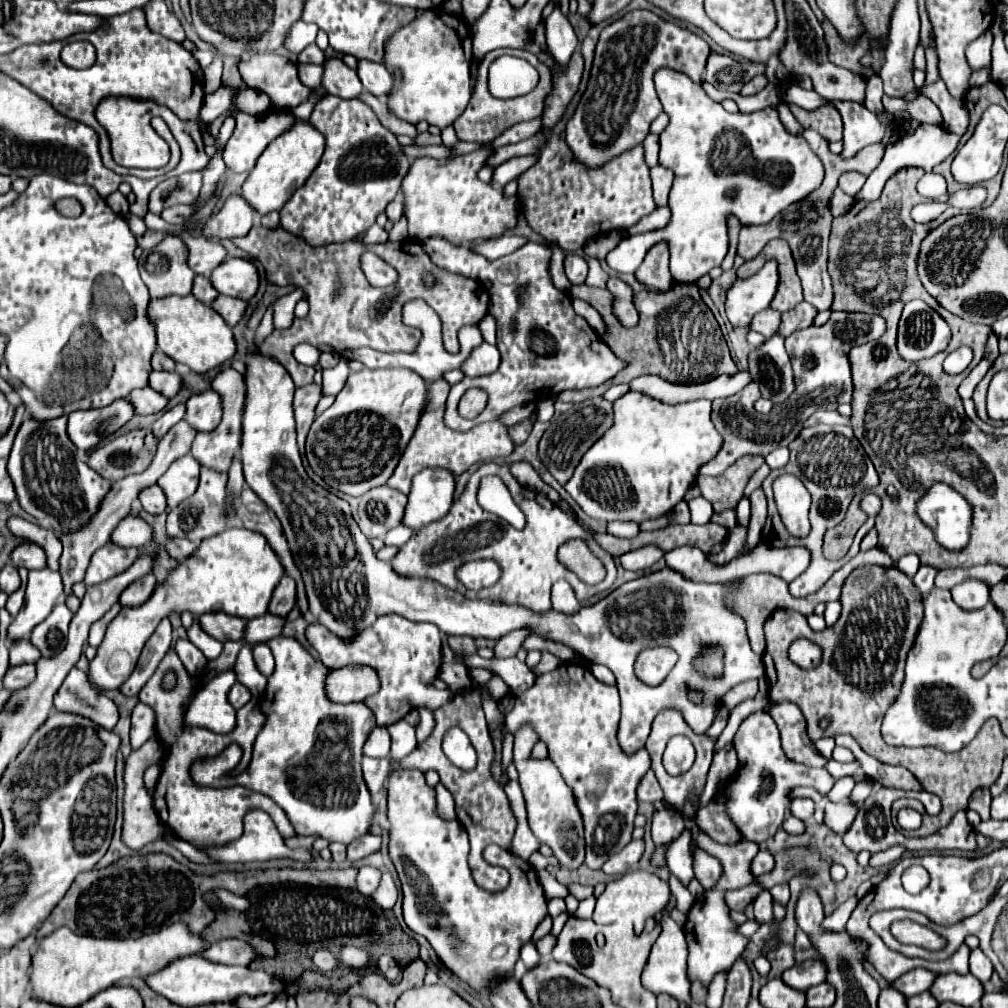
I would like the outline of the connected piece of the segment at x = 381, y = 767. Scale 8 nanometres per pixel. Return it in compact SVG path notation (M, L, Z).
M363 757L363 777L365 783L371 791L371 795L375 795L377 791L383 789L383 783L389 775L389 759L371 759L371 757Z

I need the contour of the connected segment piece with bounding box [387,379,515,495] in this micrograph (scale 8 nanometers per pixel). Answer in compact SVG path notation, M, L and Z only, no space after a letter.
M437 379L433 385L429 385L429 403L427 409L419 421L419 427L409 441L395 473L389 477L387 485L393 489L399 489L401 493L409 493L411 489L411 479L415 473L427 469L427 467L445 467L453 471L455 475L465 473L473 463L477 461L487 461L487 459L497 459L497 457L507 457L513 453L515 445L513 439L509 437L509 431L501 423L481 423L473 427L467 433L453 431L443 423L443 413L445 413L445 399L449 395L451 385L445 379Z

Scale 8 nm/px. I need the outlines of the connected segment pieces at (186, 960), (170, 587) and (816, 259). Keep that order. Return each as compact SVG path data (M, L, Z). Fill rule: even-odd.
M197 955L181 957L171 965L167 965L163 971L145 977L145 981L153 991L183 1007L197 1007L197 1005L209 1005L209 1003L233 1003L241 995L257 997L265 993L275 993L275 977L267 975L263 969L229 967Z
M231 527L211 539L205 539L189 559L179 563L177 571L165 585L157 585L153 595L143 605L123 607L119 615L107 625L107 633L97 649L97 657L89 663L89 683L103 691L119 689L119 685L133 673L145 641L151 637L159 621L171 611L191 611L199 617L215 609L227 609L223 613L243 619L265 615L273 589L283 575L285 569L277 553L261 533L249 531L245 527ZM121 655L127 655L125 661L121 661Z
M805 131L803 137L807 139L809 147L817 153L817 157L825 165L823 183L813 193L809 193L809 197L805 197L805 199L789 205L789 209L781 211L771 223L759 225L759 227L743 227L739 233L737 255L741 255L745 261L751 261L755 257L755 239L773 239L773 237L787 239L787 243L791 245L795 263L797 263L799 279L803 283L805 301L815 305L819 311L825 311L825 309L831 309L831 301L833 301L833 287L831 287L831 277L827 271L827 241L829 241L831 221L833 221L833 215L829 209L829 199L837 187L839 175L845 171L845 165L841 165L841 155L833 155L829 151L827 141L817 131Z

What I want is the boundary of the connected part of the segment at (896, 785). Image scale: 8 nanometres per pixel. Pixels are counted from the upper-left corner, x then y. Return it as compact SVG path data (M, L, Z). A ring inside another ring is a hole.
M837 735L835 743L841 747L851 749L851 753L855 755L855 759L859 761L861 769L873 777L881 787L889 787L889 789L913 789L913 791L921 791L921 785L915 781L915 775L903 767L893 767L893 765L885 765L879 763L875 757L865 755L865 751L857 745L857 741L853 741L851 735Z

